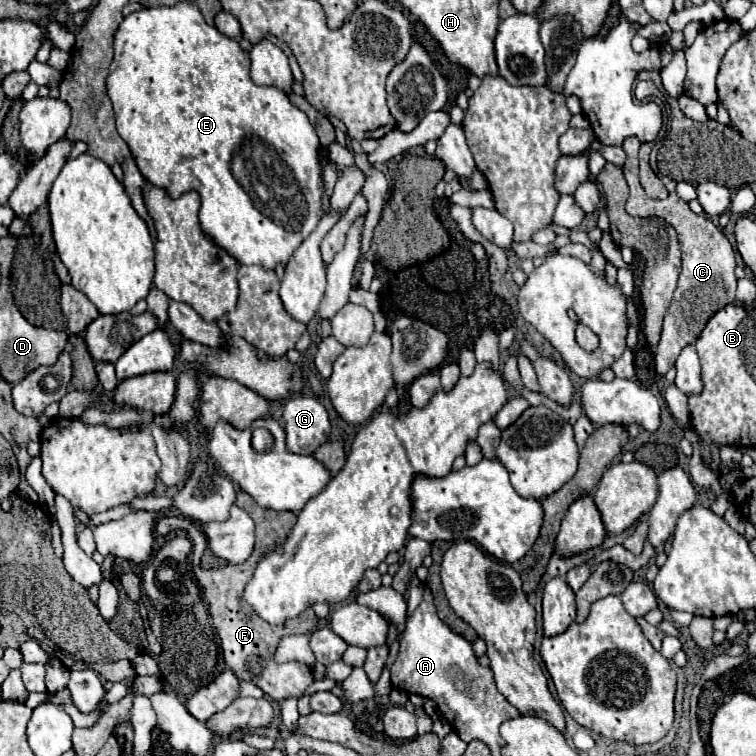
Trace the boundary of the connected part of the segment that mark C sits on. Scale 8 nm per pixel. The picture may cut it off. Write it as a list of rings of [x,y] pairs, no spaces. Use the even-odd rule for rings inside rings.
[[[626,139],[622,143],[622,149],[626,151],[628,159],[624,165],[624,177],[630,185],[630,199],[626,203],[626,211],[632,217],[660,217],[666,221],[670,227],[676,229],[678,241],[680,241],[680,251],[682,251],[682,273],[678,279],[678,287],[672,299],[672,305],[666,311],[664,317],[664,331],[662,339],[656,347],[654,353],[654,363],[656,363],[656,373],[664,375],[668,369],[674,367],[676,355],[680,353],[680,347],[694,345],[696,339],[700,337],[700,331],[706,327],[708,319],[720,311],[720,307],[726,307],[728,303],[734,303],[734,293],[736,293],[736,277],[734,277],[734,249],[730,241],[724,237],[724,233],[706,217],[706,215],[696,215],[690,211],[688,203],[680,201],[676,197],[676,182],[670,185],[670,195],[660,201],[652,201],[646,197],[640,181],[638,181],[638,139]]]

